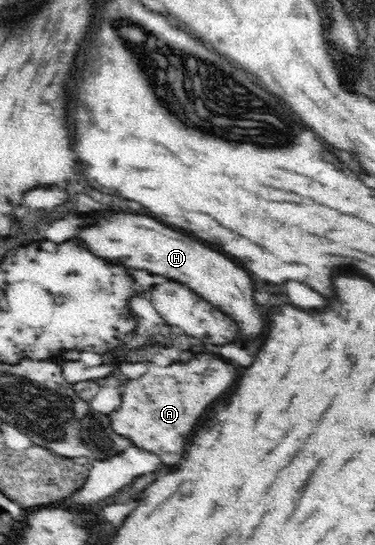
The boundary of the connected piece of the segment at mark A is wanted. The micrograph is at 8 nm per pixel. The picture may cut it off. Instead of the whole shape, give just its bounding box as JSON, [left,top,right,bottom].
[109,352,235,463]

